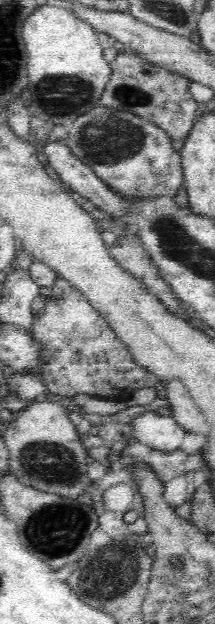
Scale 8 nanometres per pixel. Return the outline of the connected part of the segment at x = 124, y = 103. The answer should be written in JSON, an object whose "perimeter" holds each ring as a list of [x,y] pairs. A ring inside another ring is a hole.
{"perimeter":[[[120,51],[110,63],[111,79],[100,97],[100,105],[127,111],[137,117],[154,122],[160,129],[166,130],[174,141],[185,141],[193,122],[196,121],[198,102],[190,93],[191,80],[177,73],[160,68],[158,65],[140,57],[134,51]]]}

